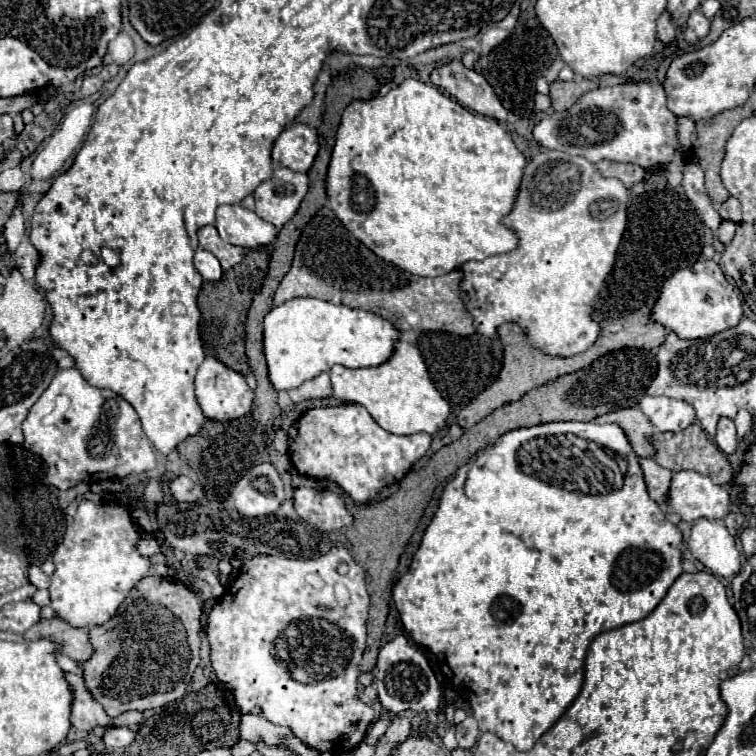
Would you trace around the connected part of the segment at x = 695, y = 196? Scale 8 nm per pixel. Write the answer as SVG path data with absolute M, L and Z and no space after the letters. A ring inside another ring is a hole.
M686 165L684 167L684 181L682 181L682 189L684 193L688 195L688 199L694 203L696 207L696 213L702 217L702 221L712 229L716 231L718 225L720 225L720 215L718 211L712 207L706 191L704 191L704 173L698 165Z

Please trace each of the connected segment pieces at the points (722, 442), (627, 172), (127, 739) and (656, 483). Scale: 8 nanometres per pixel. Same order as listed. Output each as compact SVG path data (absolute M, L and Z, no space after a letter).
M722 417L722 419L718 421L714 441L716 441L716 445L718 445L724 453L734 453L734 451L736 451L738 437L736 437L736 427L734 427L734 421L732 421L732 419Z
M602 161L602 163L596 163L598 171L602 171L604 177L614 177L614 179L620 179L624 183L624 187L630 191L634 183L642 181L646 171L638 165L630 165L630 163L614 163L614 161Z
M112 727L112 729L106 729L106 733L102 735L102 741L110 749L122 749L122 747L128 747L134 741L134 737L136 733L132 729Z
M640 459L640 467L642 467L642 473L644 473L648 495L656 503L662 505L666 501L666 493L668 493L668 487L670 487L672 471L660 467L654 459Z

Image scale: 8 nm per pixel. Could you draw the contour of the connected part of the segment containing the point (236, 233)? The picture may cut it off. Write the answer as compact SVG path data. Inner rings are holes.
M220 205L216 211L214 227L226 243L244 249L268 245L278 235L272 223L260 219L254 211L248 211L240 205Z

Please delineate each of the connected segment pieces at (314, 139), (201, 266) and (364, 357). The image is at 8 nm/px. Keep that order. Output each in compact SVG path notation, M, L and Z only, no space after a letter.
M292 123L288 125L272 145L274 167L288 167L292 171L306 173L318 153L318 133L316 129Z
M198 249L194 255L194 267L198 269L198 273L206 279L206 281L218 281L222 277L222 267L218 263L218 259L204 249Z
M290 299L264 317L264 355L276 391L294 389L322 371L330 371L334 363L352 369L380 365L392 355L394 339L398 339L398 329L380 315L322 299Z

